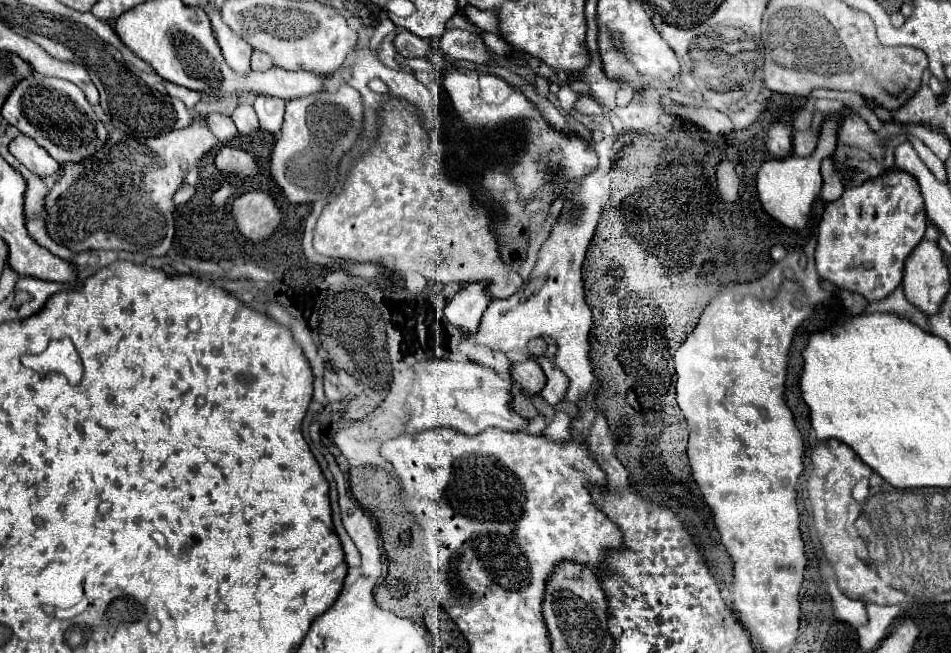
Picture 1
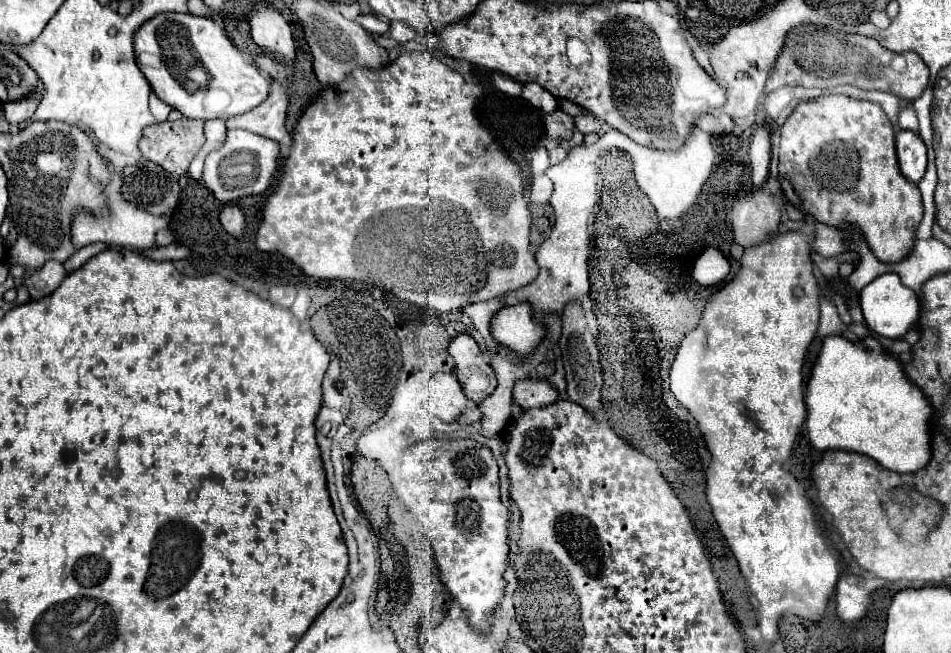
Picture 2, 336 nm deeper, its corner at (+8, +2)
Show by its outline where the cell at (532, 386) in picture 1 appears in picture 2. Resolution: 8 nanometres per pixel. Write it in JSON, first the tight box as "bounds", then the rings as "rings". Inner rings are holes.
{"bounds":[514,379,558,409],"rings":[[[520,379],[514,385],[514,401],[522,409],[544,407],[556,399],[558,399],[556,389],[544,379]]]}

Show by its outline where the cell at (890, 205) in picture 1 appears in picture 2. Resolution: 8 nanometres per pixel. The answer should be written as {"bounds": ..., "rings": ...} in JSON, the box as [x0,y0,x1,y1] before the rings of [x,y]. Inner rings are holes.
{"bounds":[896,131,926,183],"rings":[[[900,131],[896,135],[896,157],[900,171],[912,183],[918,183],[926,173],[926,145],[918,135]]]}

